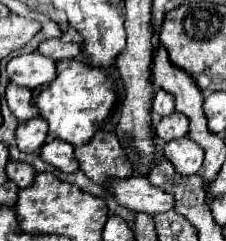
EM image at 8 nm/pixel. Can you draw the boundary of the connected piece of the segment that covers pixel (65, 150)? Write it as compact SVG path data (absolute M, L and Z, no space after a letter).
M62 140L46 142L40 148L40 158L44 162L52 164L54 168L62 170L62 172L74 172L74 170L78 170L78 160L74 158L72 144L62 144Z

